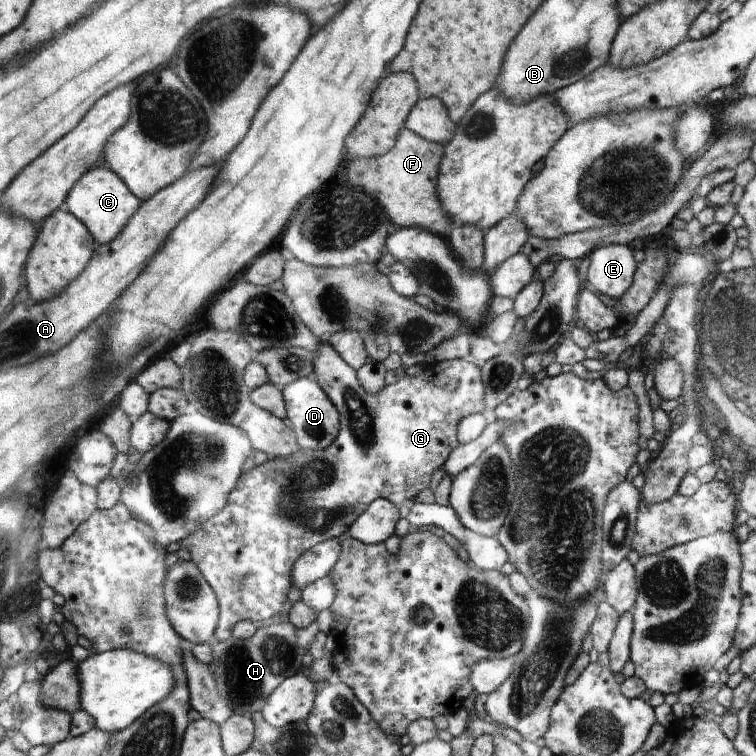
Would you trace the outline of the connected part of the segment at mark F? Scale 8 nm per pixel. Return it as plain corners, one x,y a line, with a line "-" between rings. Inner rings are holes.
406,128
401,131
394,152
386,152
386,156
380,156
376,160
354,160
350,164
350,180
352,186
368,190
374,200
378,200
388,212
394,224
398,226
424,226
430,228
430,232
438,232
438,235
448,235
452,230
453,218
440,206
440,200
436,196
436,180
439,174
441,160
445,156
445,145
426,140

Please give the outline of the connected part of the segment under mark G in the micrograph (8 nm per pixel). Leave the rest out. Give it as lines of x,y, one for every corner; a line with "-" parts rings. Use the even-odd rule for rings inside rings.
320,344
318,346
318,360
314,360
314,368
318,368
316,372
316,378
318,378
318,384
322,384
322,388
326,388
326,394
329,399
336,405
338,412
342,412
340,420
342,420
342,428
340,428
340,434
337,439
334,440
328,448
322,450
322,452
310,452
310,450
298,450
294,452
294,456
288,456
288,458
282,458
282,460
268,460
264,462
262,466
256,466
248,472
244,472
230,496
230,504
228,508
214,516
212,520
208,522
202,522
200,530
194,532
194,536
186,538
182,542
182,546
186,550
190,550
192,554
192,560
202,568
202,572
206,572
206,580
210,580
210,584
214,586
218,596
222,598
222,624
218,628
216,638
220,640
230,640
233,637
234,624
241,622
242,620
252,620
252,622
260,622
260,620
268,620
272,618
276,612
280,613
284,602
286,602
286,594
292,586
292,566
296,566
296,562
309,551
310,548
316,547
321,542
326,540
334,540
334,538
340,539
342,536
347,536
352,523
374,500
385,498
386,500
393,501
394,504
398,504
398,508
402,506
400,502
402,500
414,500
414,496
428,488
430,484
430,476
436,468
440,468
444,462
448,462
446,458
452,454
457,448
459,442
457,440
457,427
462,419
466,416
470,416
473,413
485,414
486,404
484,404
484,396
486,396
486,390
484,390
484,382
480,380
480,366
474,366
474,361
467,361
466,359
451,359
447,361
437,361
435,365
424,365
423,372
420,372
417,376
404,375
398,382
394,384
384,385
384,388
378,392
378,394
366,392
357,380
357,371
349,364
346,364
344,358
340,358
330,344

